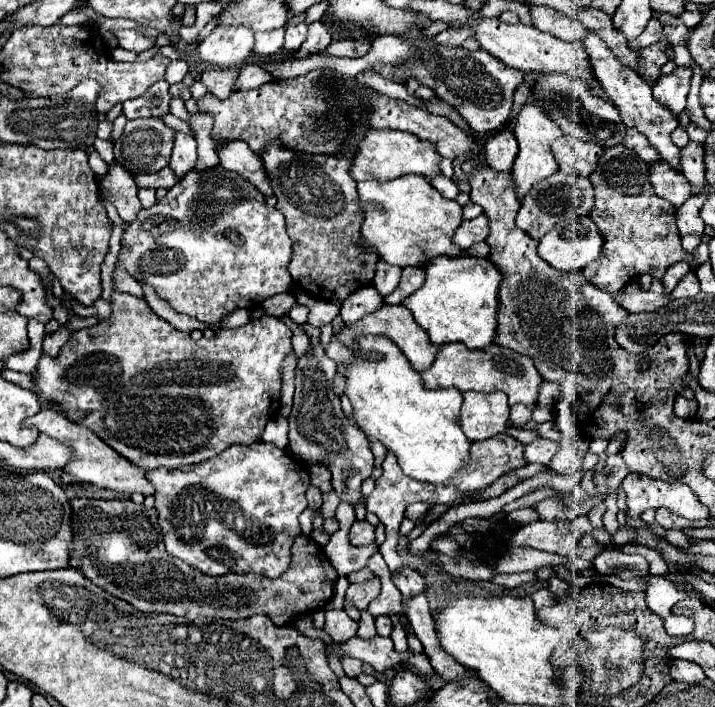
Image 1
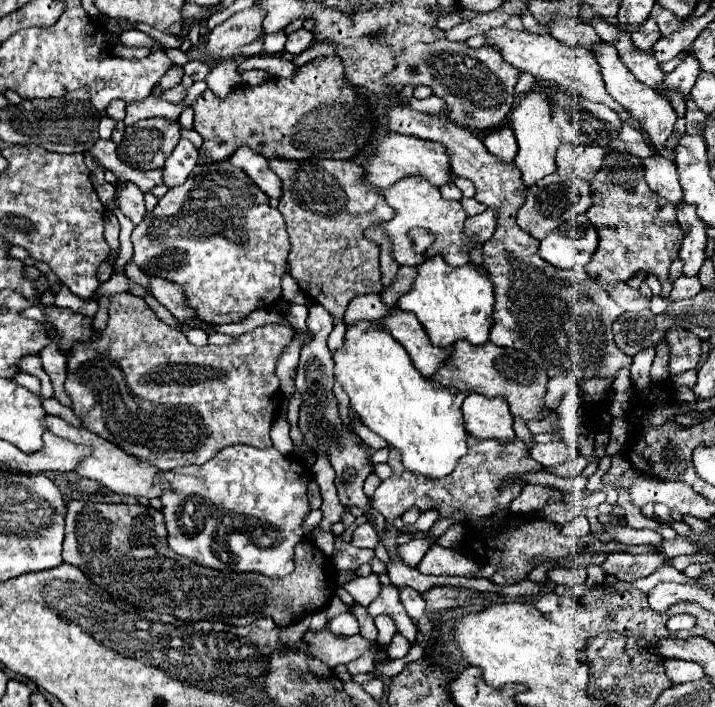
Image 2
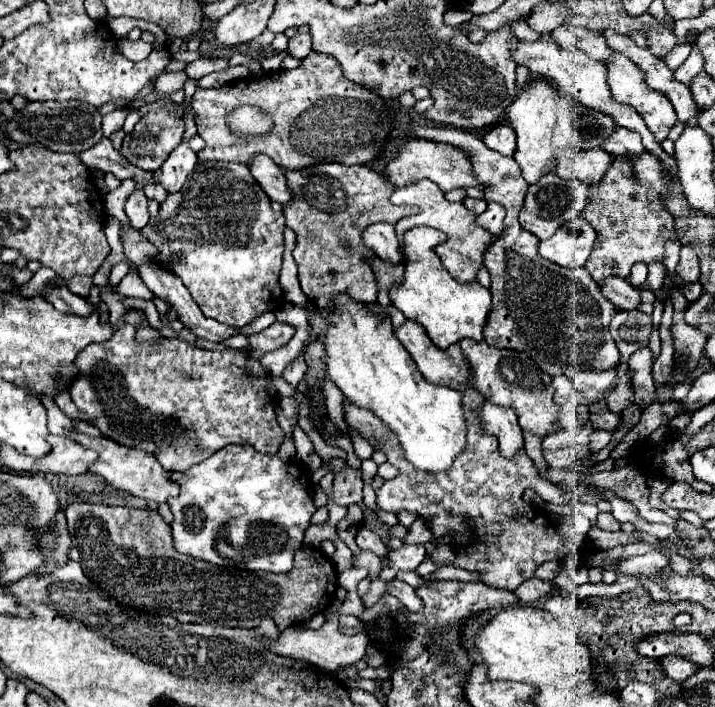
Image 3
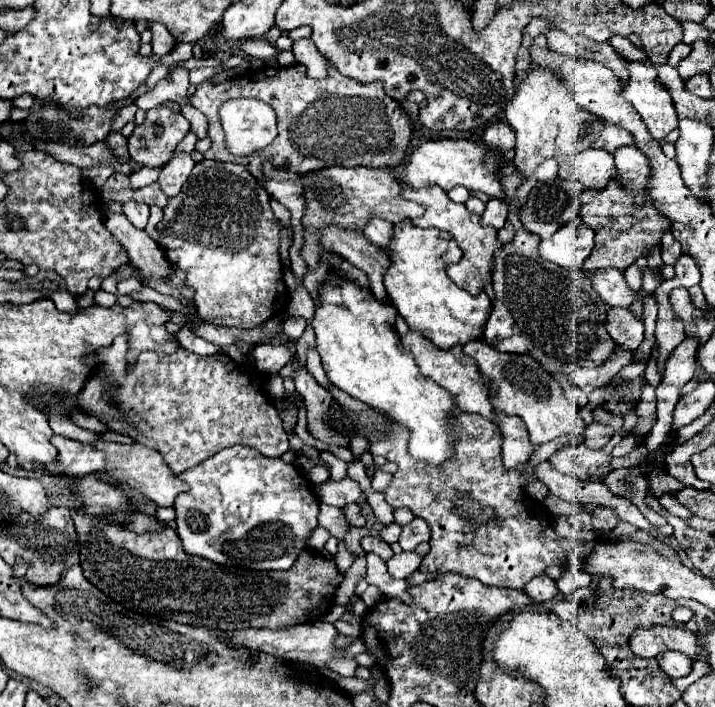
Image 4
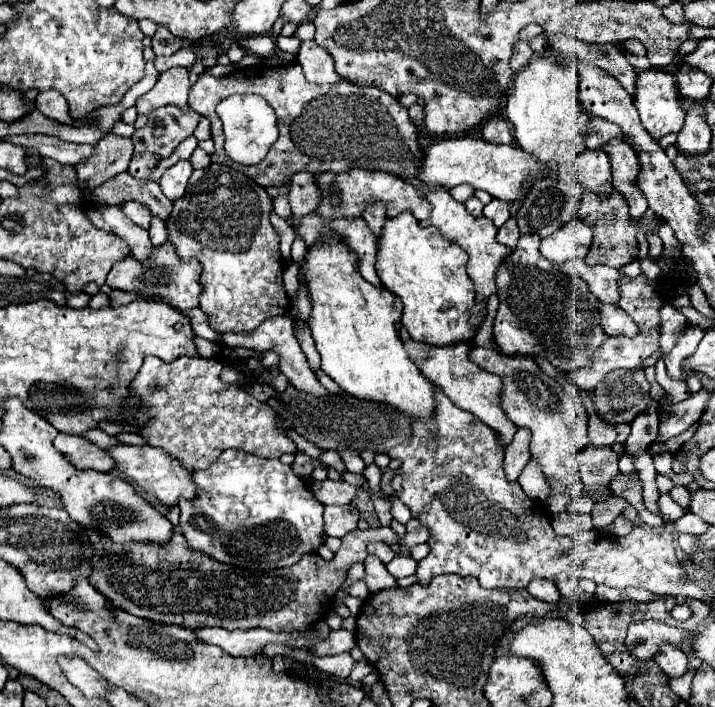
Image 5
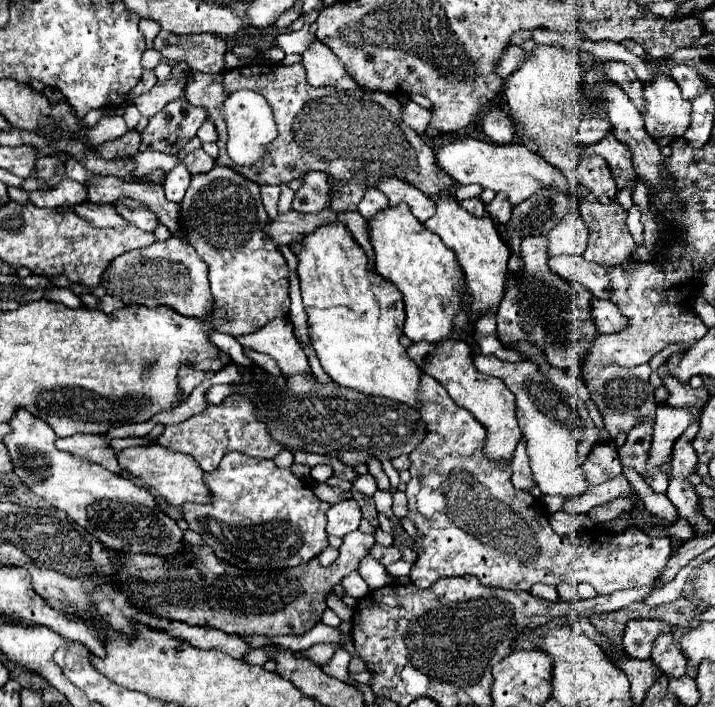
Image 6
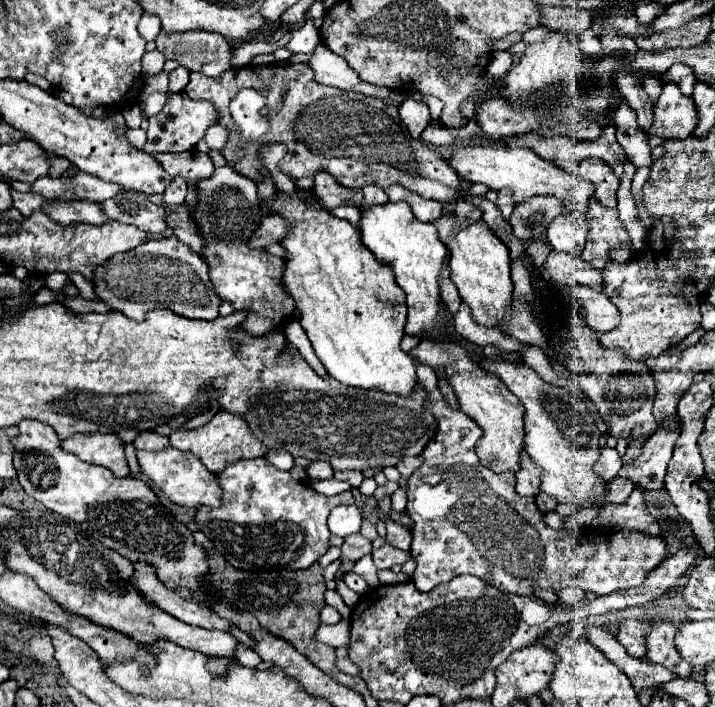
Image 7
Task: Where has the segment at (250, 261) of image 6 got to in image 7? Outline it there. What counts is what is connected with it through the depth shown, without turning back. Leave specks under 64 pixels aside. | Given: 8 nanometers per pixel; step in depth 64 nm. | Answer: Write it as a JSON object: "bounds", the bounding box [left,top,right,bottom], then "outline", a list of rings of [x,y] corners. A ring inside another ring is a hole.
{"bounds":[190,166,294,336],"outline":[[[230,166],[216,168],[210,178],[196,182],[196,204],[190,208],[200,236],[204,238],[204,258],[210,266],[210,280],[216,294],[234,306],[236,312],[246,312],[242,330],[254,336],[268,332],[272,326],[292,318],[294,300],[284,290],[284,262],[268,254],[264,248],[250,248],[250,240],[264,218],[264,206],[256,194],[256,182],[240,176]]]}

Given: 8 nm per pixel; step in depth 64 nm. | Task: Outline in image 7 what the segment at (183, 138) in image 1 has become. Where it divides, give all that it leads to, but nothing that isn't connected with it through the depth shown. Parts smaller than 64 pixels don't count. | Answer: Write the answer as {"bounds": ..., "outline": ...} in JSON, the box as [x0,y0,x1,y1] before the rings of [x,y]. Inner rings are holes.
{"bounds":[164,176,188,204],"outline":[[[174,176],[164,192],[164,200],[168,204],[184,204],[186,192],[188,192],[188,180],[182,176]]]}

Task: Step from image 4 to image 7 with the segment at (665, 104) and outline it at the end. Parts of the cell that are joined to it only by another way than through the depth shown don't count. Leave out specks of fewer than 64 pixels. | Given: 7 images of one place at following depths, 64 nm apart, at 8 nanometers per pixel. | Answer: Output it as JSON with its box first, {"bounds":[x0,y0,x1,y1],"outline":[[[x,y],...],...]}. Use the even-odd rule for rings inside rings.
{"bounds":[648,82,696,138],"outline":[[[662,82],[662,94],[654,104],[654,122],[648,134],[662,138],[688,138],[696,128],[696,108],[690,96],[680,94],[672,82]]]}

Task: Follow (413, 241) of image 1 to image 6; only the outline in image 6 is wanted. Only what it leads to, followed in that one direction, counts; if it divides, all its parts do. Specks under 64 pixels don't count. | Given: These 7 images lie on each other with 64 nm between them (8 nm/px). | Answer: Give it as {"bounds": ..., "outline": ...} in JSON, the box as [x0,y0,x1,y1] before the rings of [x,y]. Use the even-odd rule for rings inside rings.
{"bounds":[424,196,510,312],"outline":[[[434,196],[436,200],[436,214],[428,219],[424,225],[432,232],[436,232],[448,248],[452,248],[458,256],[458,264],[466,276],[464,290],[472,296],[472,306],[480,312],[488,312],[490,308],[498,308],[500,296],[504,296],[504,276],[508,274],[506,262],[510,258],[510,248],[500,240],[500,232],[488,216],[476,218],[468,214],[454,196]]]}

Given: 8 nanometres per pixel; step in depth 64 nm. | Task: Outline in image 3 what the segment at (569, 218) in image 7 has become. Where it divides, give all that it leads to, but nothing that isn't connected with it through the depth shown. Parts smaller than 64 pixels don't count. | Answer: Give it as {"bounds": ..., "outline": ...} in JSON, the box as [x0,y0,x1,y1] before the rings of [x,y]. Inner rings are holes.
{"bounds":[538,216,594,268],"outline":[[[576,216],[574,220],[562,224],[554,236],[542,240],[538,254],[564,268],[580,268],[586,264],[594,248],[594,240],[594,228],[582,216]]]}

